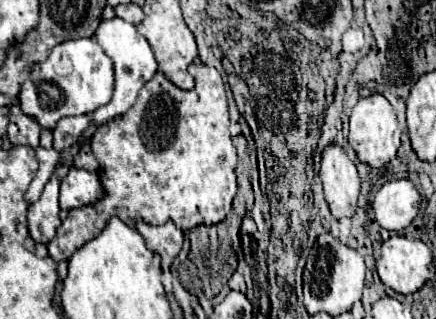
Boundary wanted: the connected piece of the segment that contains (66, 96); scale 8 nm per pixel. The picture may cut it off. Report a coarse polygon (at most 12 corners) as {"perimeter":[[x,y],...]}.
{"perimeter":[[94,37],[32,67],[22,113],[52,129],[112,99],[114,65]]}

